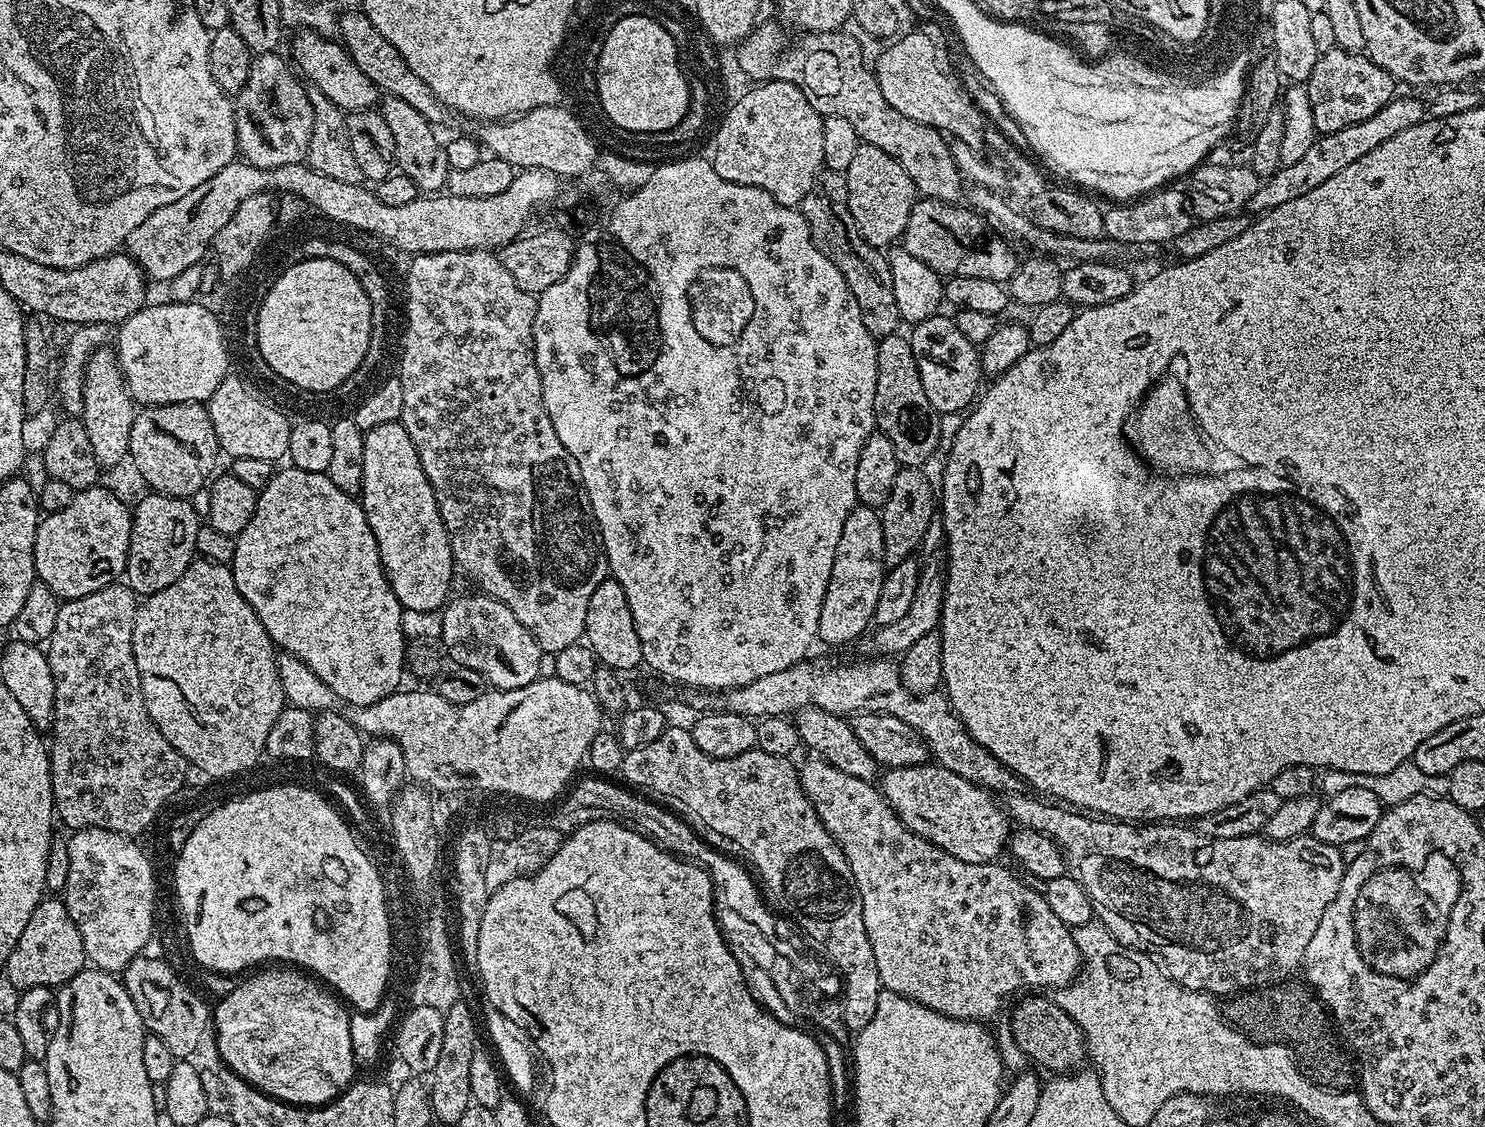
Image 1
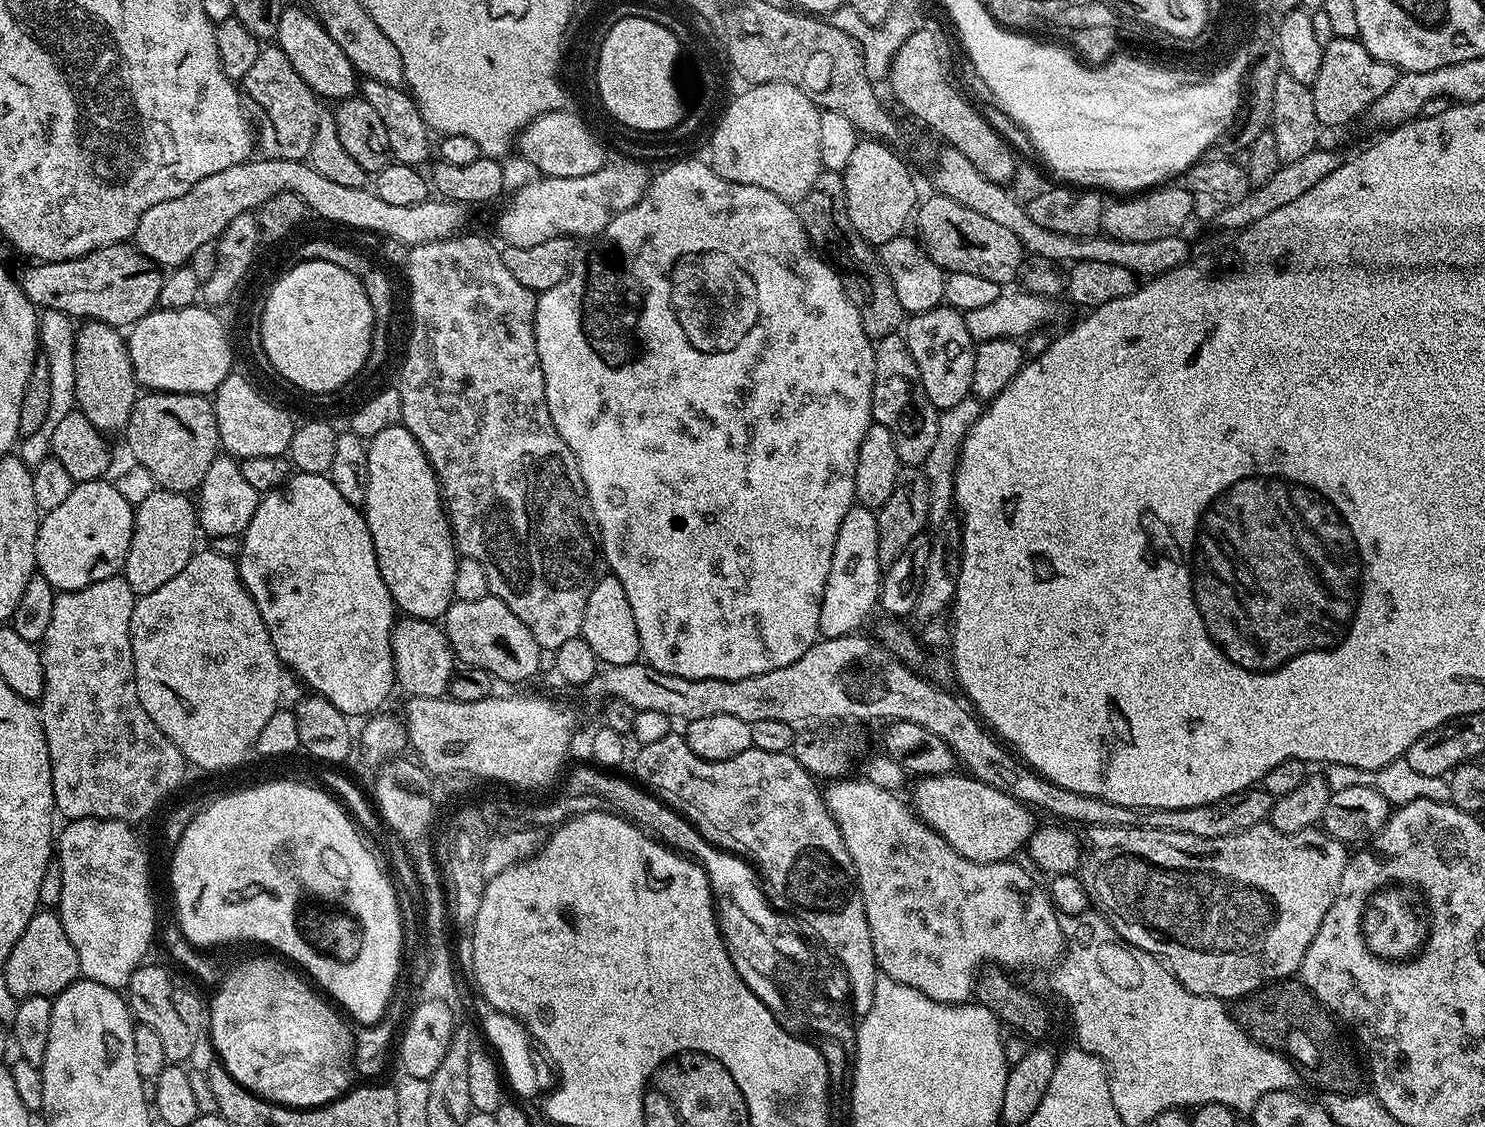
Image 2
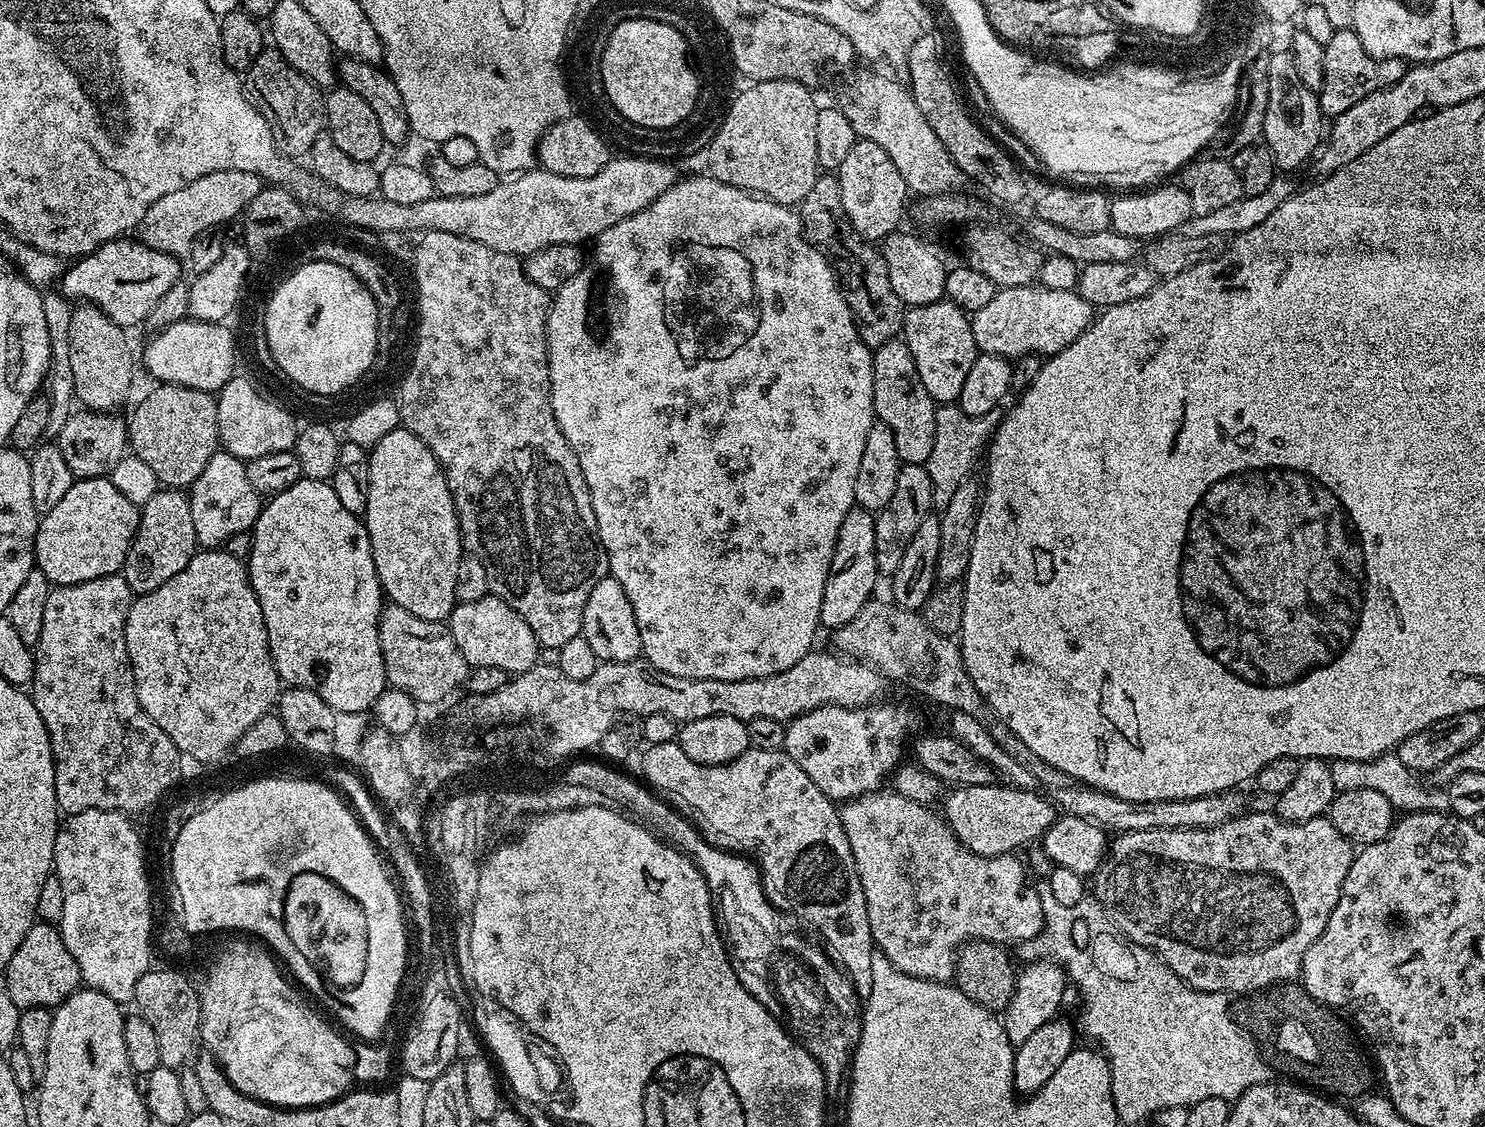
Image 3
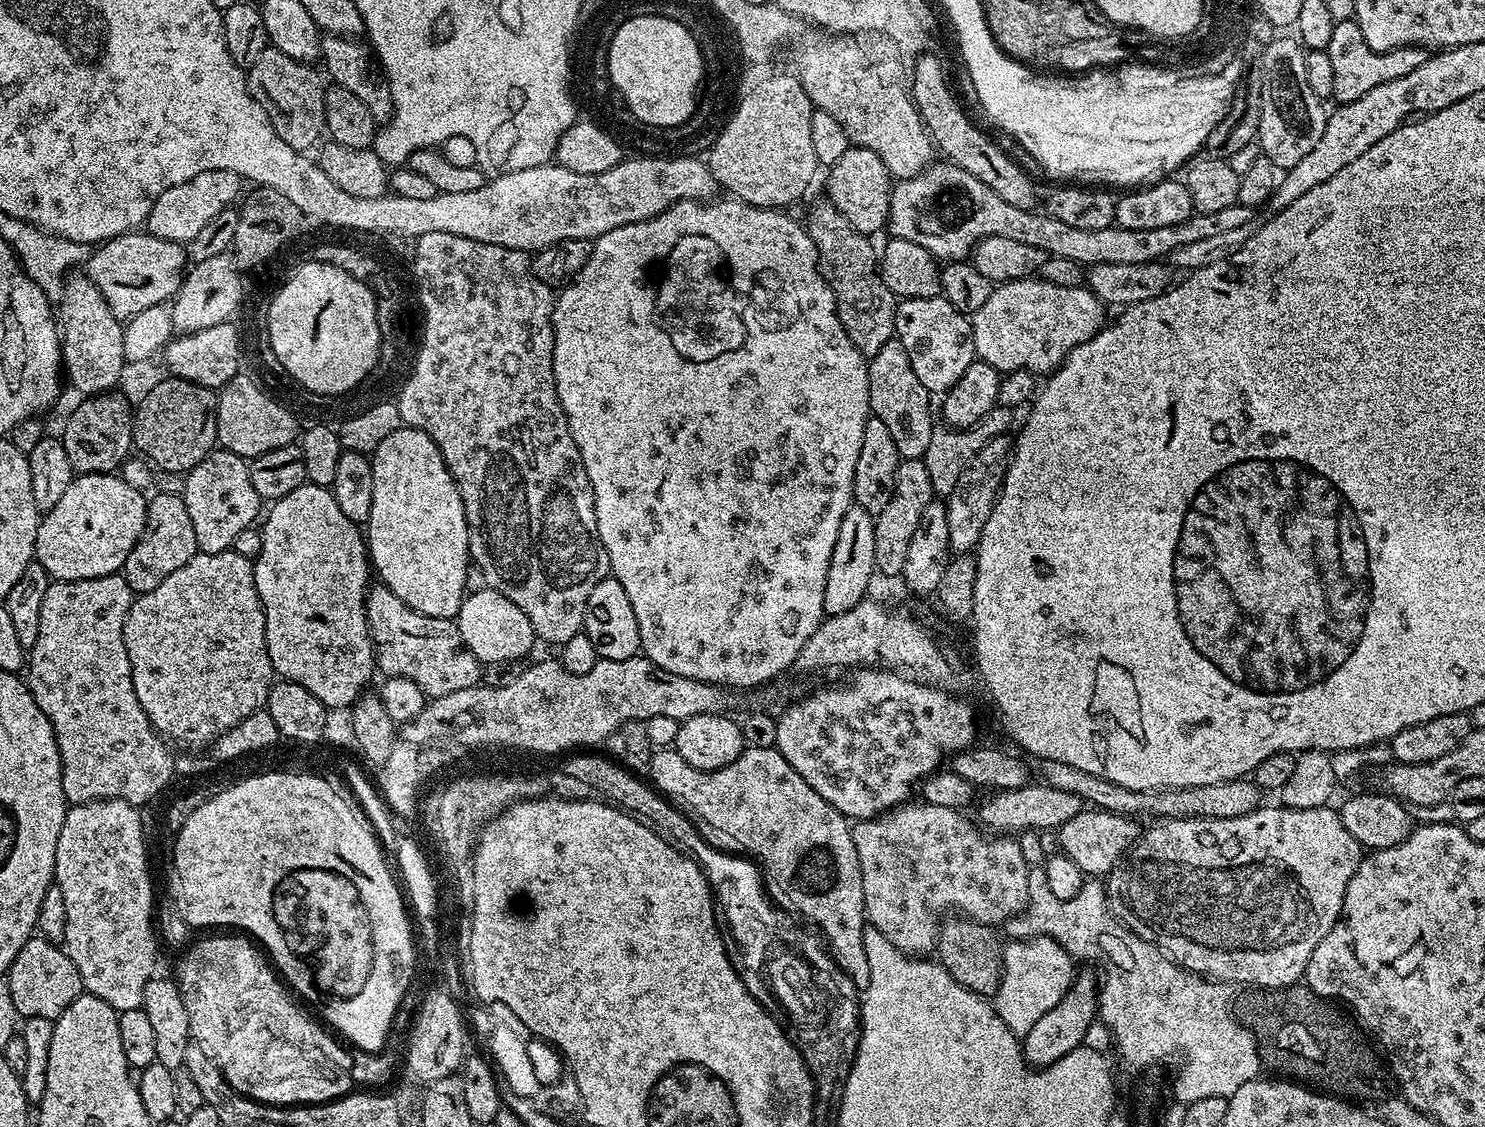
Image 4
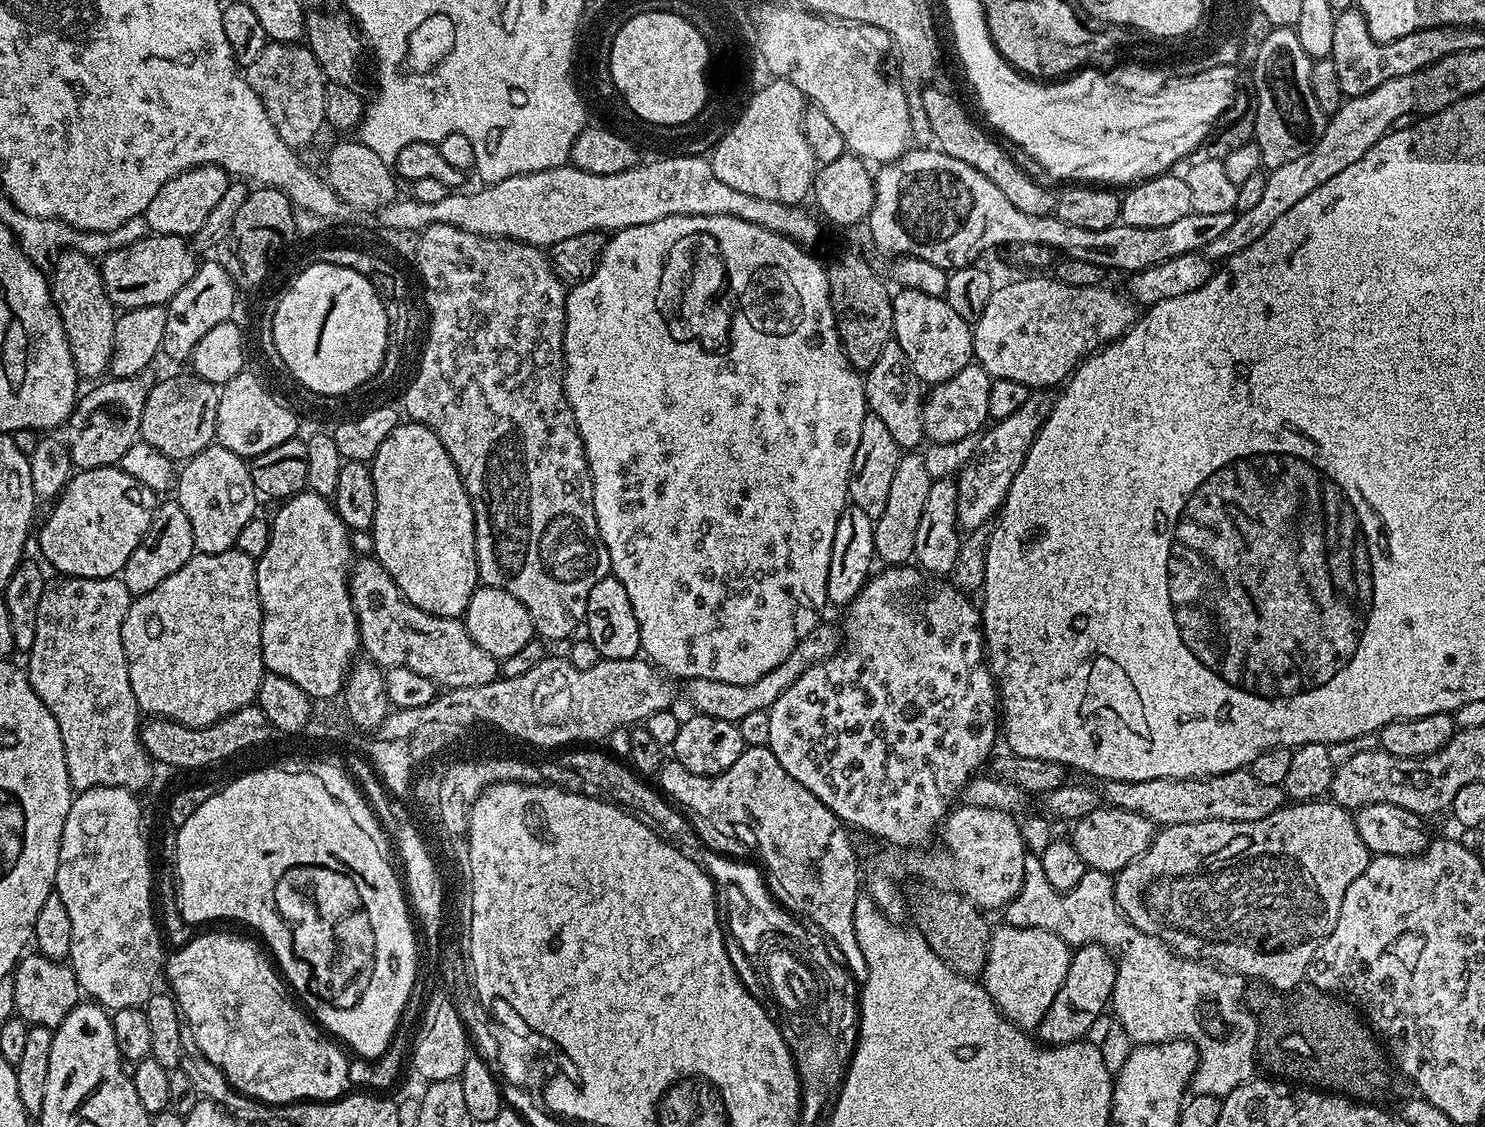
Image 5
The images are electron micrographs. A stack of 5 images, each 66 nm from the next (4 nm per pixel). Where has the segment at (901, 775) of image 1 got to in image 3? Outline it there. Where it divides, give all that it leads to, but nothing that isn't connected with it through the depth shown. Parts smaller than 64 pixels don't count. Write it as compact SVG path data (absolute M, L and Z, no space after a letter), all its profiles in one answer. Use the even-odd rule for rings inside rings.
M993 782L982 786L956 786L952 792L943 797L942 815L948 825L954 830L957 838L967 846L971 852L979 856L1007 856L1015 853L1015 848L1028 844L1031 840L1039 841L1047 828L1056 821L1058 809L1047 795L1030 788L1009 788L1003 782Z

